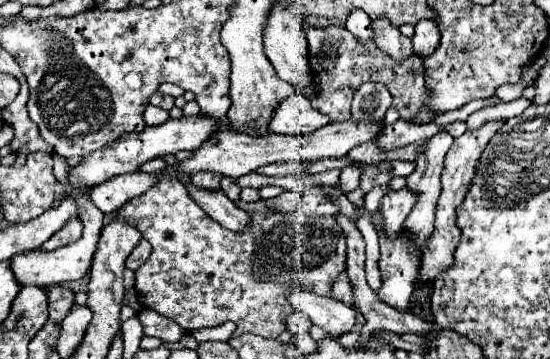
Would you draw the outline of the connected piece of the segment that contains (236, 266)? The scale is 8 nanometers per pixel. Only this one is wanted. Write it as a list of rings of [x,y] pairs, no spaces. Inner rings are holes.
[[[162,176],[152,190],[126,202],[116,218],[134,224],[142,238],[152,244],[150,258],[136,270],[140,304],[174,320],[184,332],[220,326],[230,320],[236,324],[232,336],[250,332],[262,338],[278,338],[286,330],[286,318],[296,312],[288,302],[288,290],[292,286],[332,298],[332,282],[346,272],[346,236],[334,216],[306,218],[300,212],[254,212],[242,232],[228,232],[188,196],[184,184],[170,176]]]

